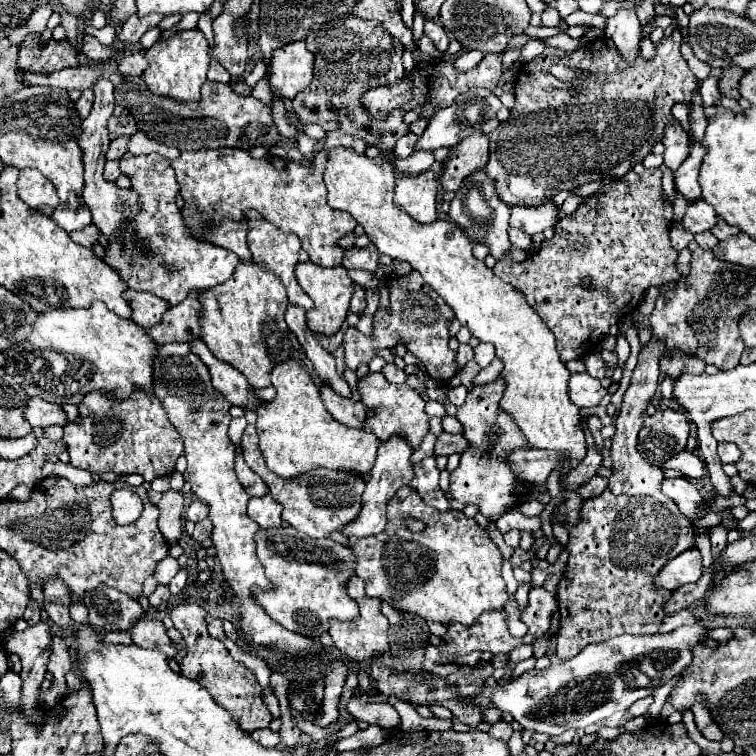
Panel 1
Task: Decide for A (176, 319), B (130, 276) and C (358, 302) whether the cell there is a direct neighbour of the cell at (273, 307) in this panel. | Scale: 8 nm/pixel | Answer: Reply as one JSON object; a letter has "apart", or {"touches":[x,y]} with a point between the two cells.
{"A":{"touches":[200,316]},"B":{"touches":[224,281]},"C":"apart"}

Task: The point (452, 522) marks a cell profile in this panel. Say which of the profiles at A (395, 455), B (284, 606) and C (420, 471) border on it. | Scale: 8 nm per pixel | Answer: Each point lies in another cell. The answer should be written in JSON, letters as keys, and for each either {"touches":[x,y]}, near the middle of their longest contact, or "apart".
{"A":{"touches":[386,517]},"B":{"touches":[355,557]},"C":{"touches":[425,502]}}

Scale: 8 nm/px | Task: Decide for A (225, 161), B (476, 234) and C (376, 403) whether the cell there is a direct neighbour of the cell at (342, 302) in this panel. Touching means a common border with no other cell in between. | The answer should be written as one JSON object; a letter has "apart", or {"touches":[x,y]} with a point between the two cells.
{"A":{"touches":[325,265]},"B":"apart","C":"apart"}

